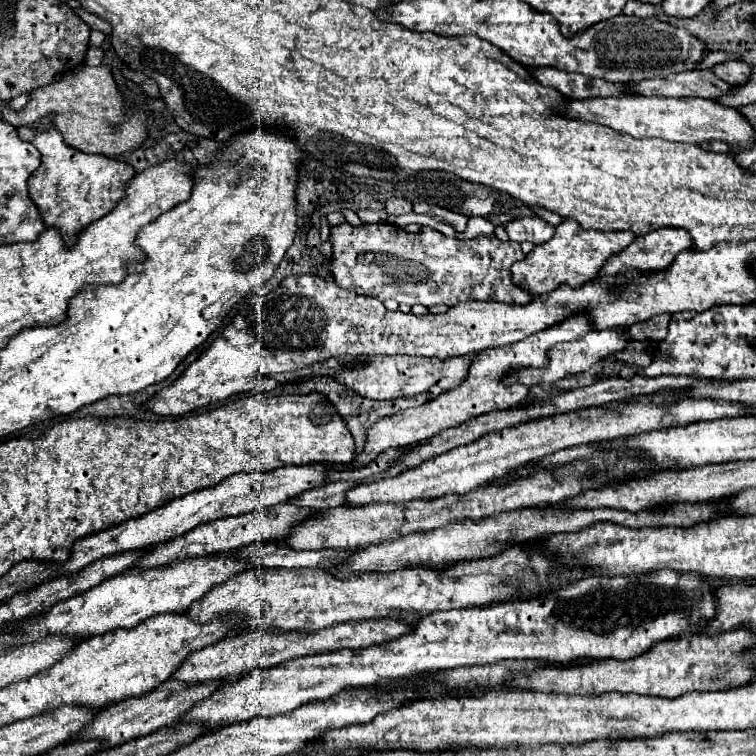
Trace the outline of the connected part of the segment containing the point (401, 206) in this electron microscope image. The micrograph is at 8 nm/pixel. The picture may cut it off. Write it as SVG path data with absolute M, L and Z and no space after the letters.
M387 200L385 204L387 208L387 214L393 214L393 216L401 216L401 214L409 214L413 212L413 204L409 200Z

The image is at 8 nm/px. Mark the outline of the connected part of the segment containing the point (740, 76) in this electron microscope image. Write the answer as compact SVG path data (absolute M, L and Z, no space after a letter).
M741 60L739 62L723 62L723 64L717 64L713 68L713 72L725 82L729 82L733 86L741 86L749 80L749 76L753 72L753 64L745 64Z

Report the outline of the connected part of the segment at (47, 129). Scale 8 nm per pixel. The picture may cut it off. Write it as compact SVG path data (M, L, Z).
M43 116L35 126L35 138L31 144L41 152L41 166L27 180L29 196L37 204L45 226L61 228L63 240L73 244L73 236L77 236L91 222L109 214L111 208L123 198L123 188L135 176L135 170L127 162L97 154L83 154L67 146L61 132L53 126L53 116Z

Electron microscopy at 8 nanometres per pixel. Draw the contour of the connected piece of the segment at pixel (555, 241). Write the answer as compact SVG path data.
M563 220L549 242L535 246L525 260L519 260L511 266L513 284L527 290L531 296L553 292L557 286L567 284L571 288L581 288L585 282L595 280L597 272L603 268L611 254L621 252L635 240L635 234L629 230L623 232L593 232L581 230L575 220Z

